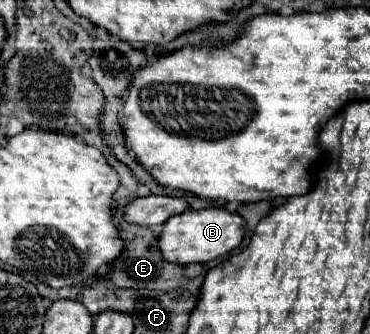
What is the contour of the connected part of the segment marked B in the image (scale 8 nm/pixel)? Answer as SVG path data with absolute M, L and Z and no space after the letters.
M208 207L200 211L184 211L168 219L162 225L156 243L166 261L186 265L186 263L206 263L216 257L222 257L232 249L236 249L242 237L244 237L244 221L240 215L228 213L220 207Z

